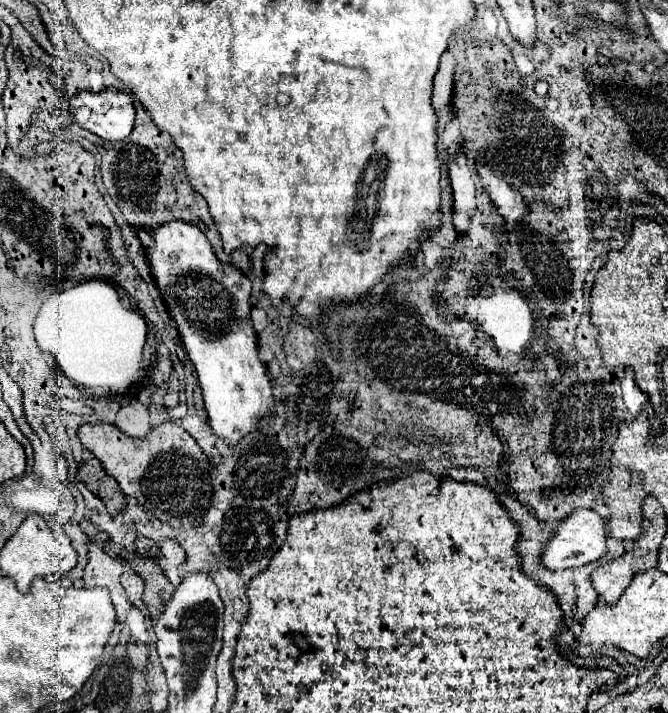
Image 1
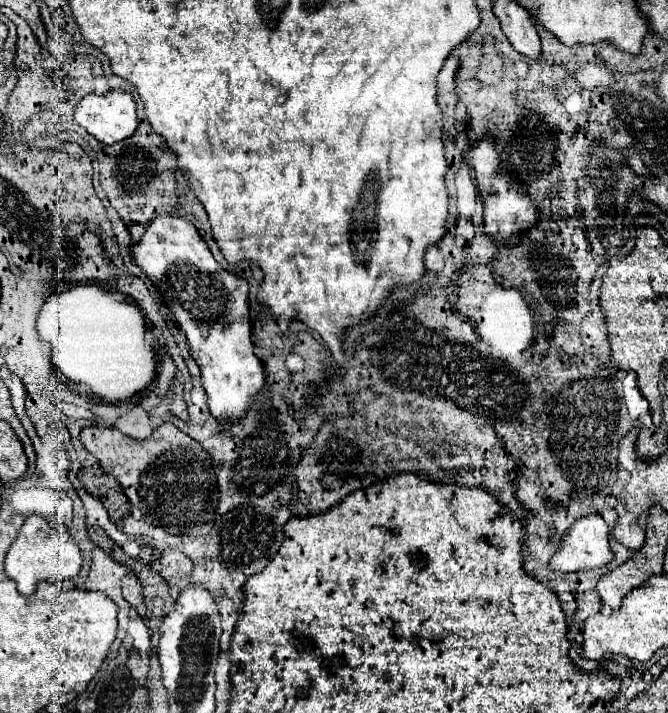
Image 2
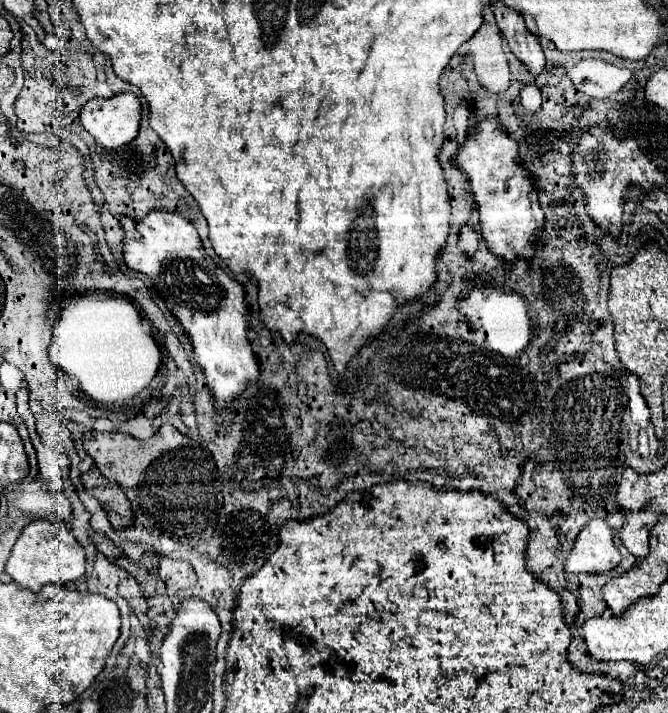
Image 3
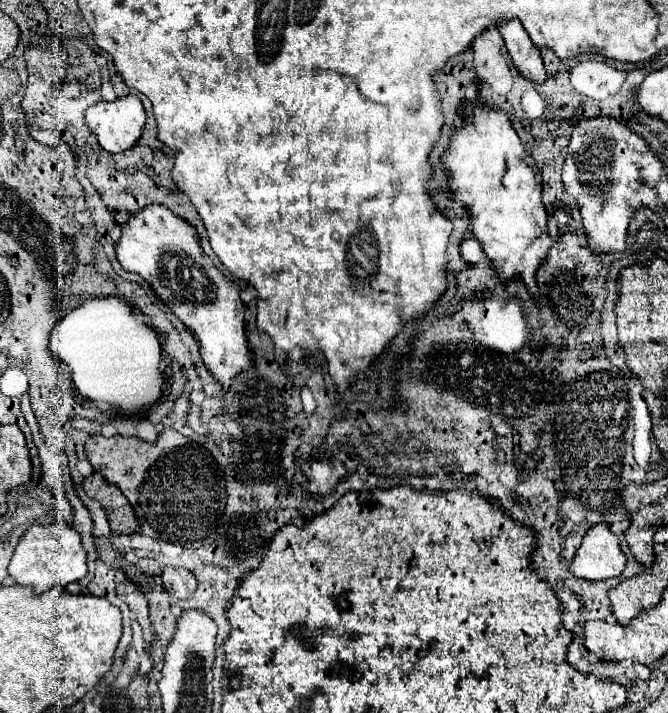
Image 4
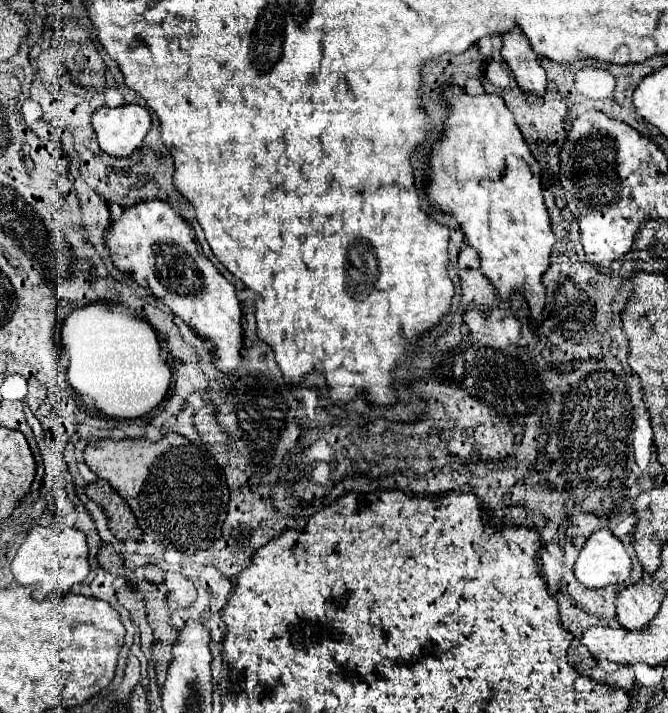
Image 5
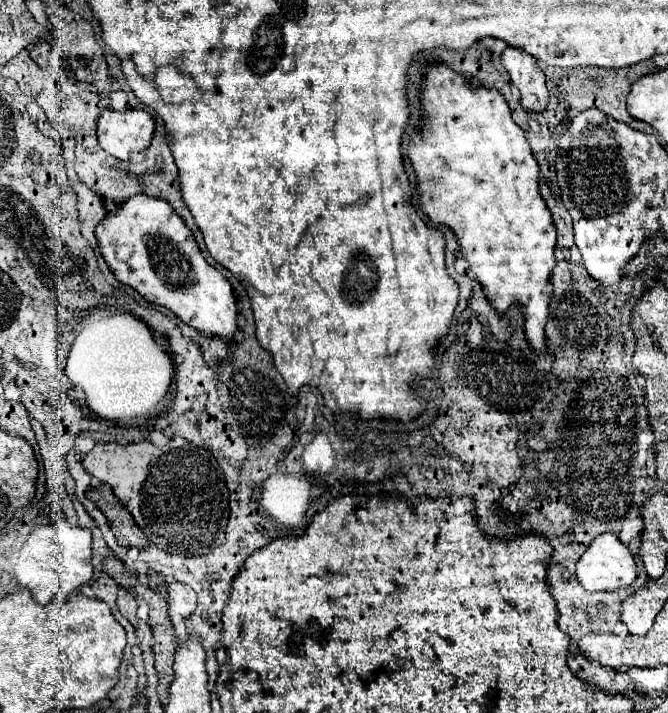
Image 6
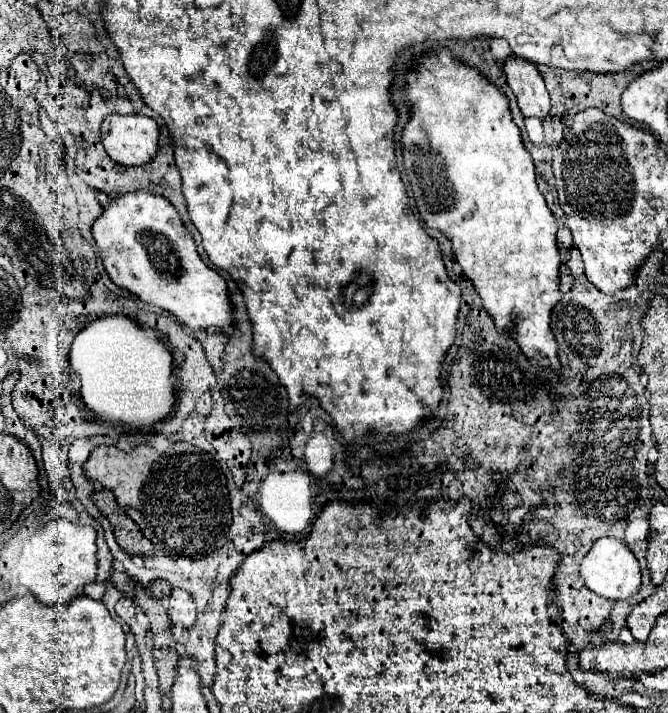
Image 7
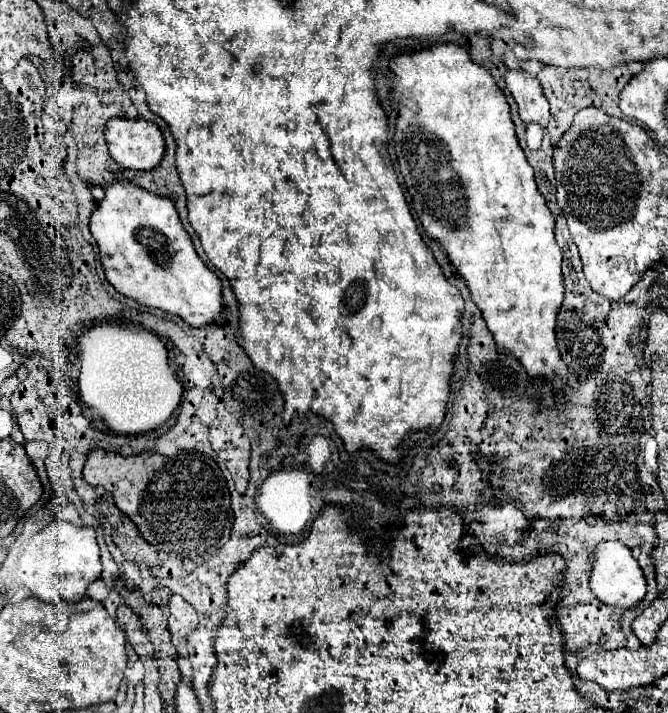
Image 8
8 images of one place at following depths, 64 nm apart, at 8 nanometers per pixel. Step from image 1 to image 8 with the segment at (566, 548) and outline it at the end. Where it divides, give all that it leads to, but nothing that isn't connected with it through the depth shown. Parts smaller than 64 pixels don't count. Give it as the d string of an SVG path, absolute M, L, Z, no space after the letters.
M602 542L594 554L592 564L594 566L590 574L590 588L600 602L608 606L618 606L618 608L634 608L644 600L646 578L642 574L642 568L638 566L638 560L632 556L630 548L626 548L620 542Z

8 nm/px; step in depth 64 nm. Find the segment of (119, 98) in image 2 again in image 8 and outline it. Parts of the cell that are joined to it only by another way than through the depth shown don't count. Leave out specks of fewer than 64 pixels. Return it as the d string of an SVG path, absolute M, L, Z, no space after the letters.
M114 118L106 124L104 136L110 148L110 156L122 168L152 170L160 164L166 150L166 142L158 126L142 118Z

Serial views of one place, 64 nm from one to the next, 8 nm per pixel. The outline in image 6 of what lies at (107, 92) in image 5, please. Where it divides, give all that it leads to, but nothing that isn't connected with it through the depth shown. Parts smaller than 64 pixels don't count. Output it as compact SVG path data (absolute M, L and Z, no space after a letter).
M114 90L110 93L110 108L123 112L128 108L127 94L124 90Z

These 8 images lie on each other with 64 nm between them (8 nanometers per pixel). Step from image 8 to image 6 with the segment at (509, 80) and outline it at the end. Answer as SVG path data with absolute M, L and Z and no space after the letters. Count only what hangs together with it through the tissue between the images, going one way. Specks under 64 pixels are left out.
M506 48L502 66L510 74L510 84L520 90L520 104L526 112L542 112L548 104L546 78L532 56L518 48Z

